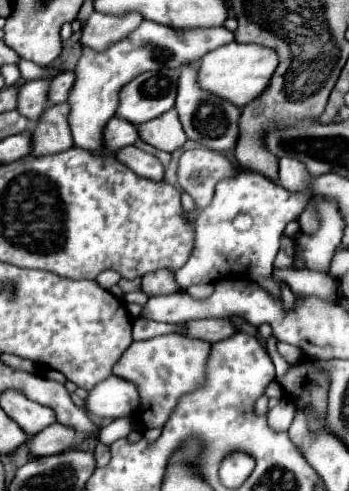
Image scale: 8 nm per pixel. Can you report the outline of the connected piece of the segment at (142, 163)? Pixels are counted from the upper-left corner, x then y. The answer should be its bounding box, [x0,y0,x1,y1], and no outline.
[116,147,164,181]

